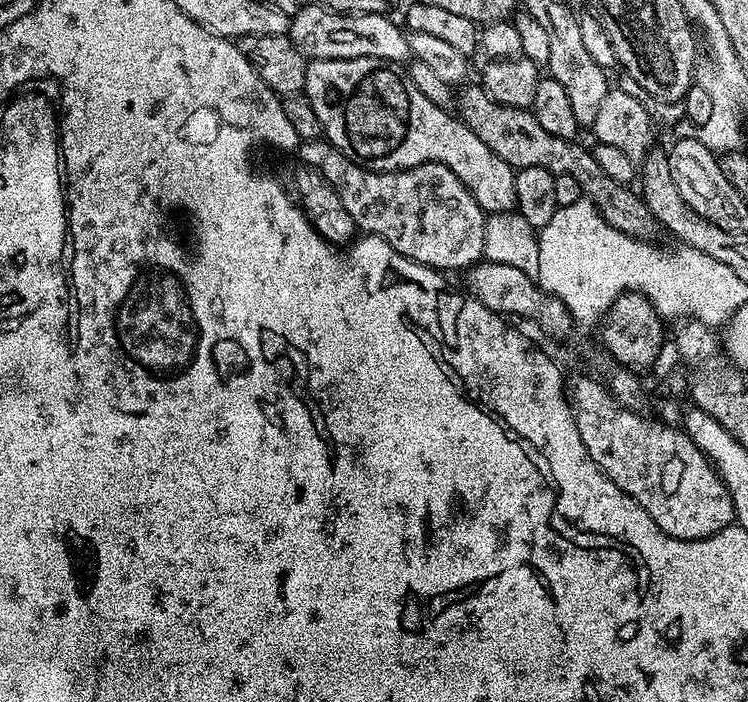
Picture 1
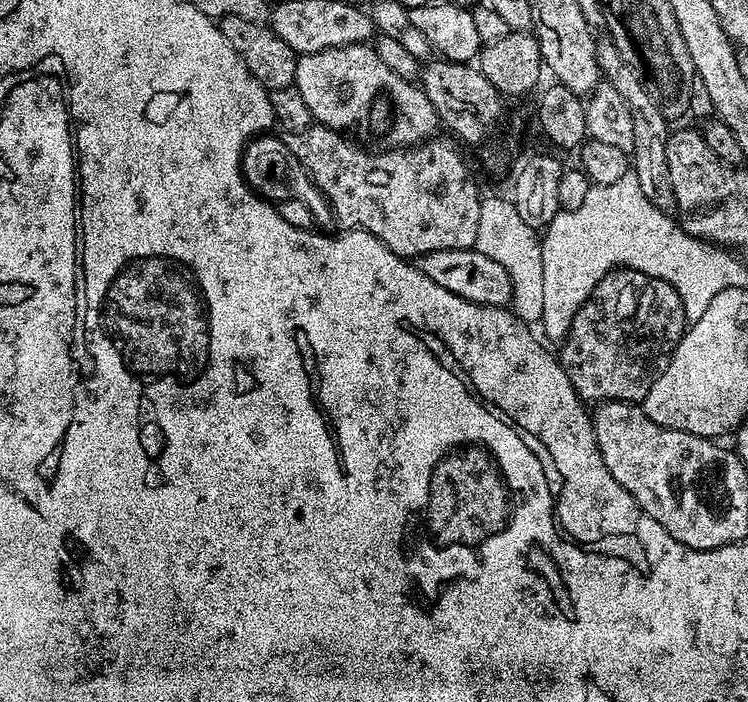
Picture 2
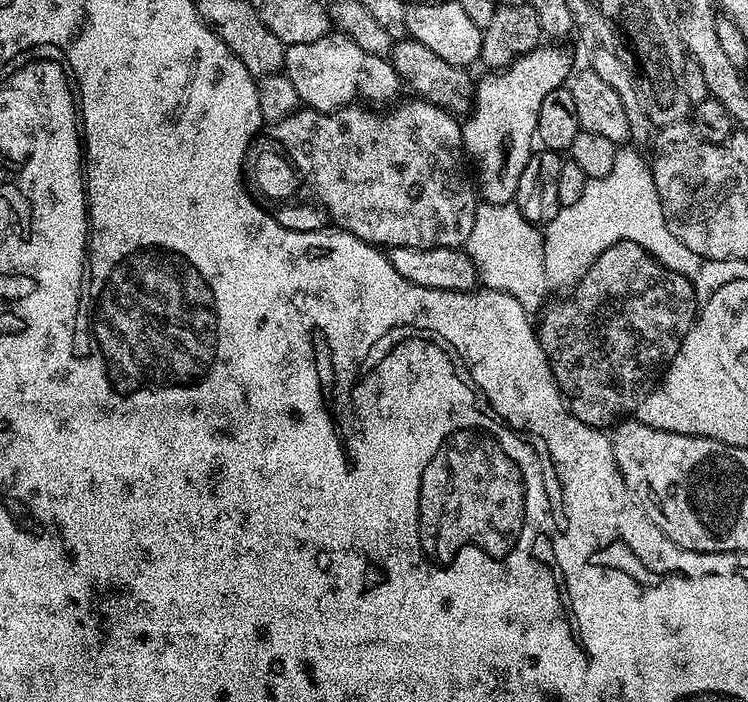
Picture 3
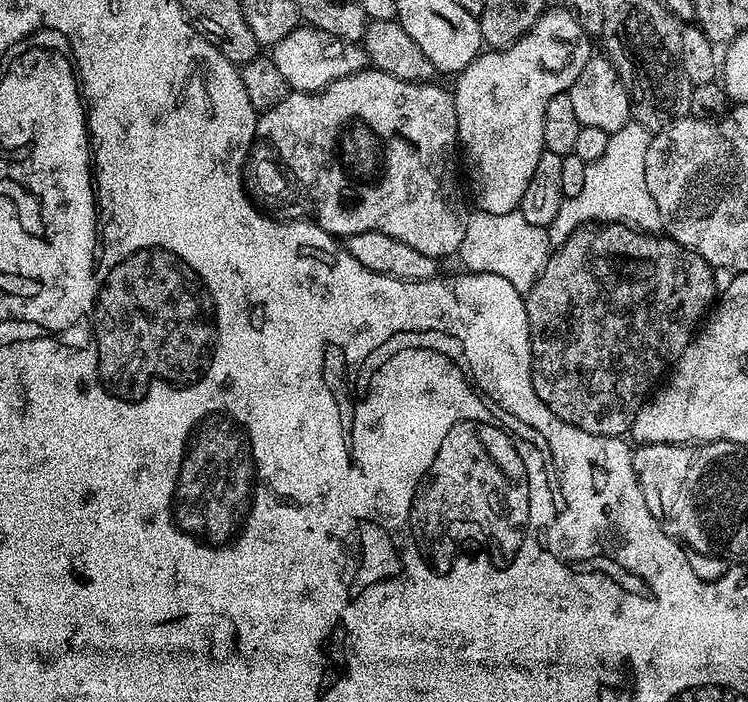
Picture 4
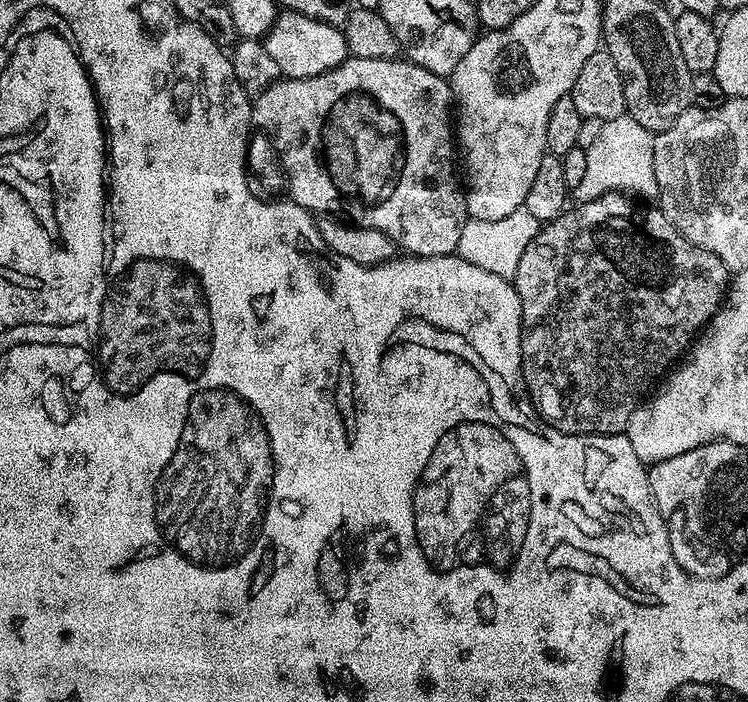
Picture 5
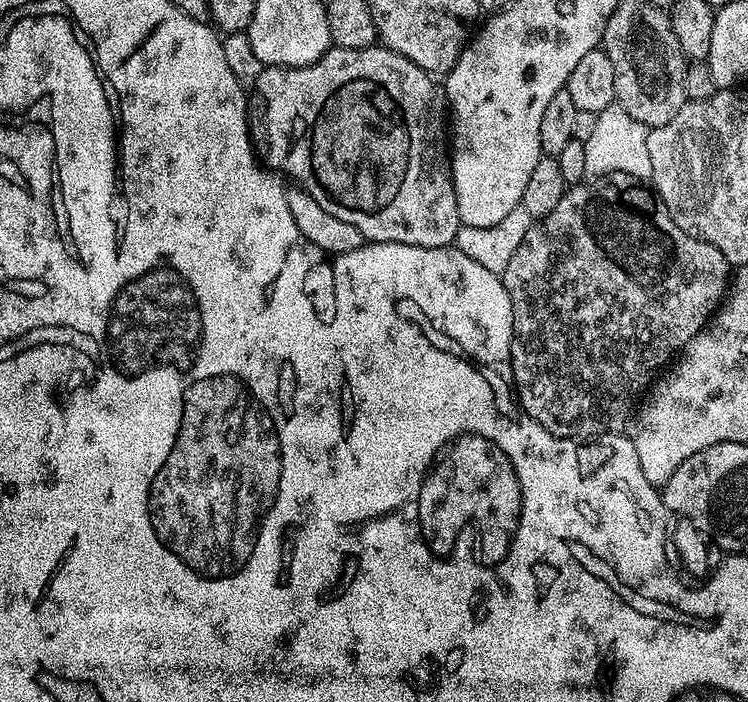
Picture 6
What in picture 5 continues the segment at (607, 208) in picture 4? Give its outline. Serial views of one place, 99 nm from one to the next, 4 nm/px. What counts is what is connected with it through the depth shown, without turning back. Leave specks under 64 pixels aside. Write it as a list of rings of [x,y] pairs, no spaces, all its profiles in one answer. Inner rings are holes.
[[[627,114],[604,121],[598,138],[586,150],[586,174],[575,188],[574,196],[577,201],[593,200],[607,192],[631,194],[644,202],[658,197],[658,182],[654,178],[654,134]]]

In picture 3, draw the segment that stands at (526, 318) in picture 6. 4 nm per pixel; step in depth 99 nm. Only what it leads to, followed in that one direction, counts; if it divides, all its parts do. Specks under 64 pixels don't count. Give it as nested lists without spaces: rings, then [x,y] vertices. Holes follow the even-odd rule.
[[[618,242],[614,246],[610,246],[605,250],[599,258],[590,266],[590,270],[586,270],[586,274],[577,282],[575,288],[567,293],[565,300],[560,300],[557,304],[549,303],[543,309],[542,315],[538,320],[538,339],[542,350],[546,354],[546,358],[552,367],[552,373],[556,379],[556,385],[560,387],[560,393],[568,401],[568,408],[582,422],[586,422],[586,426],[591,428],[599,428],[601,430],[611,429],[620,423],[621,420],[631,417],[636,411],[636,407],[646,399],[652,389],[660,383],[660,378],[664,371],[668,368],[668,364],[674,358],[674,354],[678,354],[678,350],[682,346],[682,342],[686,338],[686,334],[692,328],[698,315],[698,301],[694,286],[682,274],[678,274],[674,270],[670,270],[666,266],[662,266],[652,255],[646,250],[642,250],[642,246],[638,246],[634,242]]]

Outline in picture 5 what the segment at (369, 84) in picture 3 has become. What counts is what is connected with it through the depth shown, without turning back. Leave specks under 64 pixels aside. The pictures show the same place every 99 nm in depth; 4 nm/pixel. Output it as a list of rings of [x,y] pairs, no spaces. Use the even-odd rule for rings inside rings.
[[[281,11],[270,26],[268,35],[263,37],[263,42],[270,58],[278,62],[281,77],[290,80],[314,78],[314,74],[322,74],[349,57],[346,38],[337,25],[318,22],[297,12]]]

